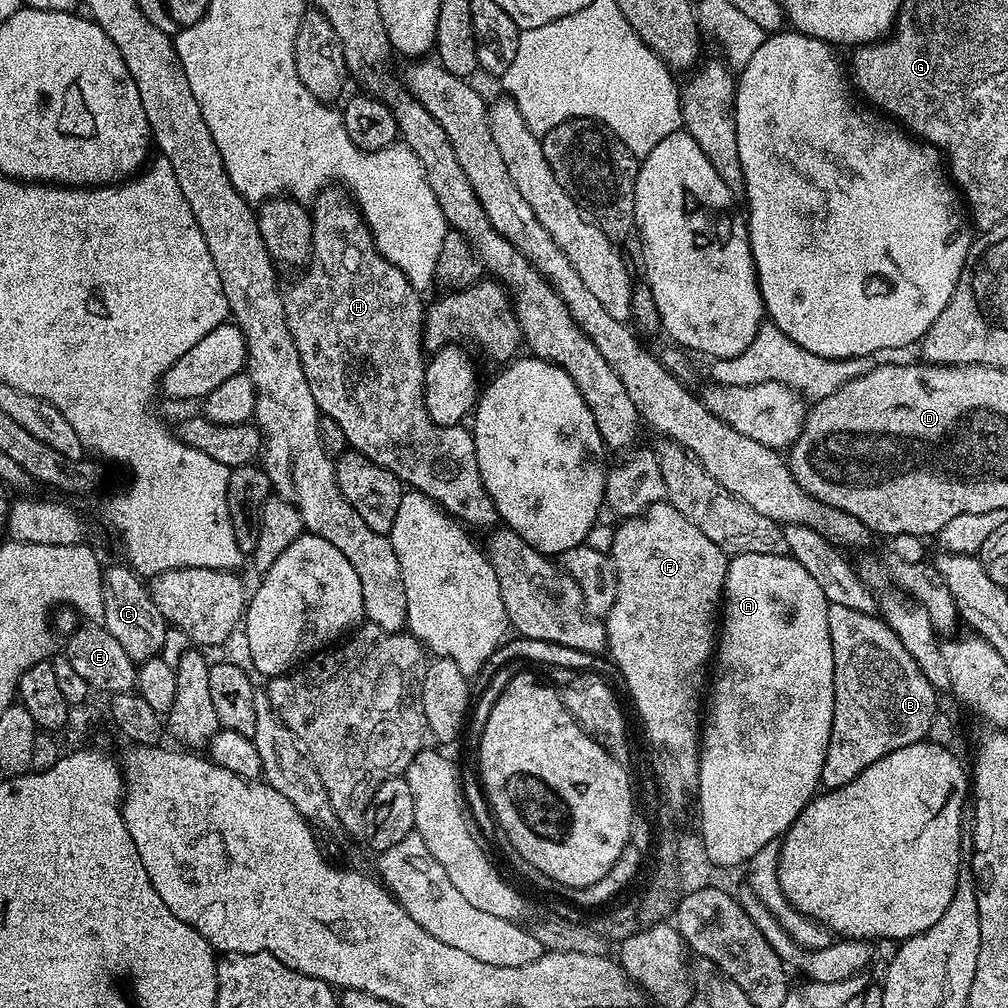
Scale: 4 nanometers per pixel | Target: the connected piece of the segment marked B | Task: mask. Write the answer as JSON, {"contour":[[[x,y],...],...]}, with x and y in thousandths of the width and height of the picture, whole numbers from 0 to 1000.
{"contour":[[[822,599],[819,621],[823,621],[823,637],[827,645],[827,712],[813,776],[818,783],[824,784],[839,780],[839,776],[847,776],[847,772],[851,772],[859,760],[871,756],[871,752],[895,744],[895,740],[914,737],[921,729],[923,716],[929,711],[931,687],[919,669],[911,665],[911,657],[903,653],[891,629],[887,629],[872,610]]]}

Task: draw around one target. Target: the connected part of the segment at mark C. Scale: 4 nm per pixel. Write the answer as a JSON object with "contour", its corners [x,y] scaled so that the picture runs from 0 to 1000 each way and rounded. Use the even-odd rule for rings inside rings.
{"contour":[[[122,559],[111,560],[102,564],[101,573],[101,605],[103,614],[101,621],[121,640],[121,645],[129,649],[129,653],[136,657],[142,657],[150,651],[158,651],[165,625],[168,620],[161,613],[157,601],[149,593],[144,576],[131,566],[130,563]]]}

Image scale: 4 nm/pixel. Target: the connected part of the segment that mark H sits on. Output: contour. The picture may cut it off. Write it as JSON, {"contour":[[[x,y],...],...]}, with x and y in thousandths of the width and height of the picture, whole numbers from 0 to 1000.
{"contour":[[[326,185],[317,189],[313,198],[309,199],[308,213],[310,216],[310,257],[306,259],[298,272],[302,274],[296,275],[287,286],[284,286],[282,307],[284,308],[286,326],[292,335],[296,355],[300,359],[300,367],[306,376],[308,391],[312,391],[312,399],[317,404],[320,412],[331,415],[331,419],[335,419],[335,423],[339,423],[339,431],[343,431],[345,443],[348,447],[360,448],[363,454],[367,454],[367,458],[387,466],[387,470],[395,473],[398,481],[417,488],[420,492],[427,493],[431,499],[436,500],[449,516],[457,521],[463,522],[465,525],[484,523],[487,525],[494,516],[492,503],[478,478],[478,470],[474,466],[474,450],[467,428],[456,421],[435,423],[423,407],[423,399],[421,398],[421,363],[423,360],[421,312],[423,302],[422,299],[417,299],[418,291],[405,279],[403,272],[399,272],[399,268],[395,268],[395,264],[388,262],[385,255],[377,251],[376,245],[369,238],[367,223],[361,219],[360,214],[351,205],[348,193],[340,186]]]}

